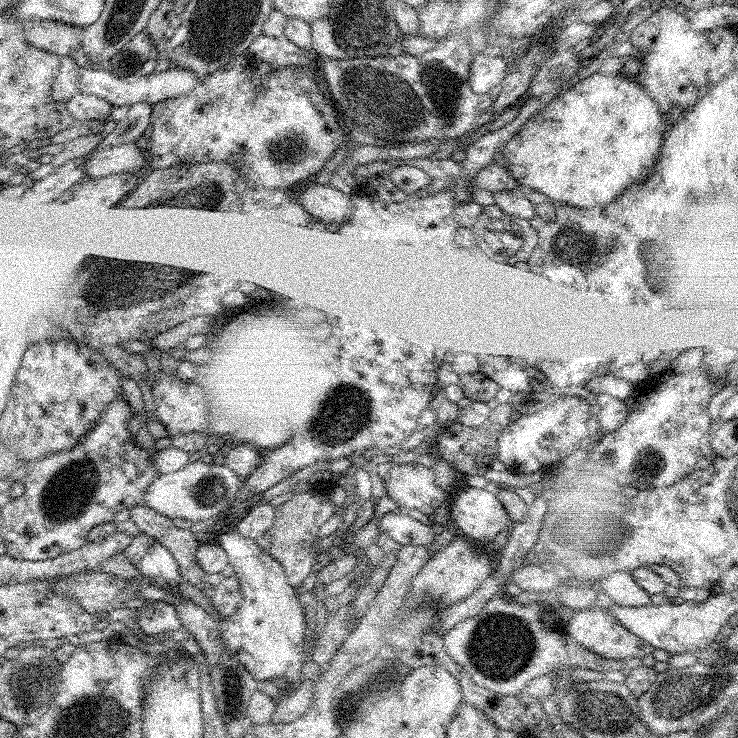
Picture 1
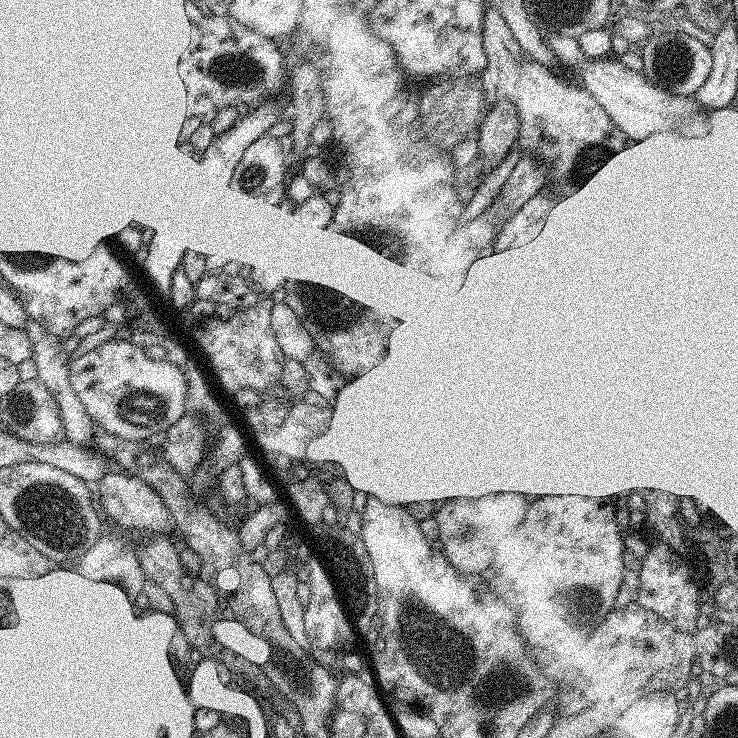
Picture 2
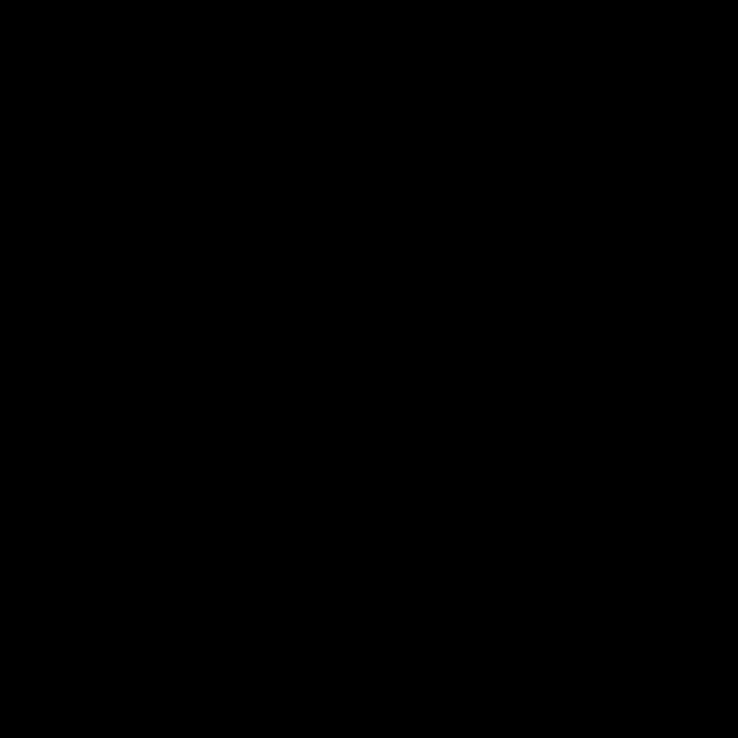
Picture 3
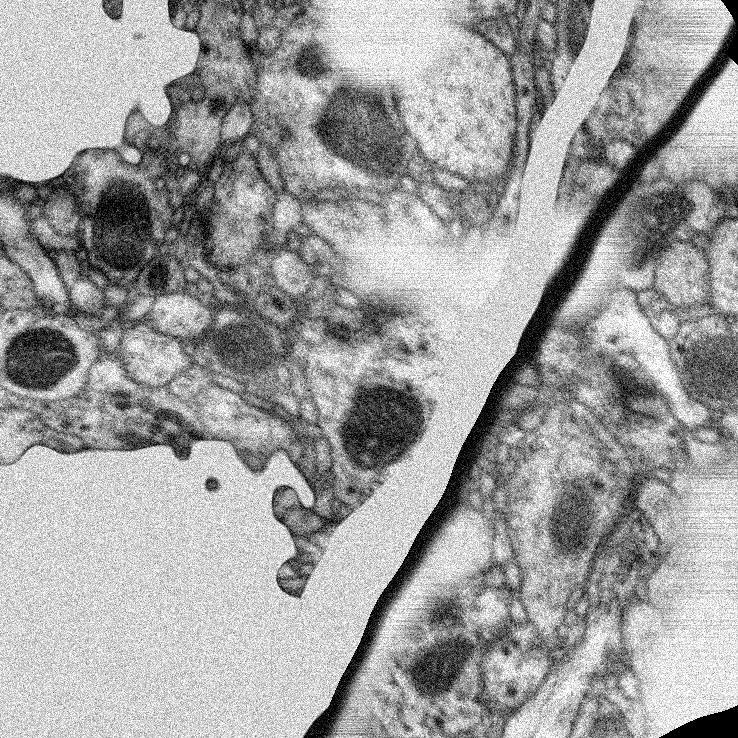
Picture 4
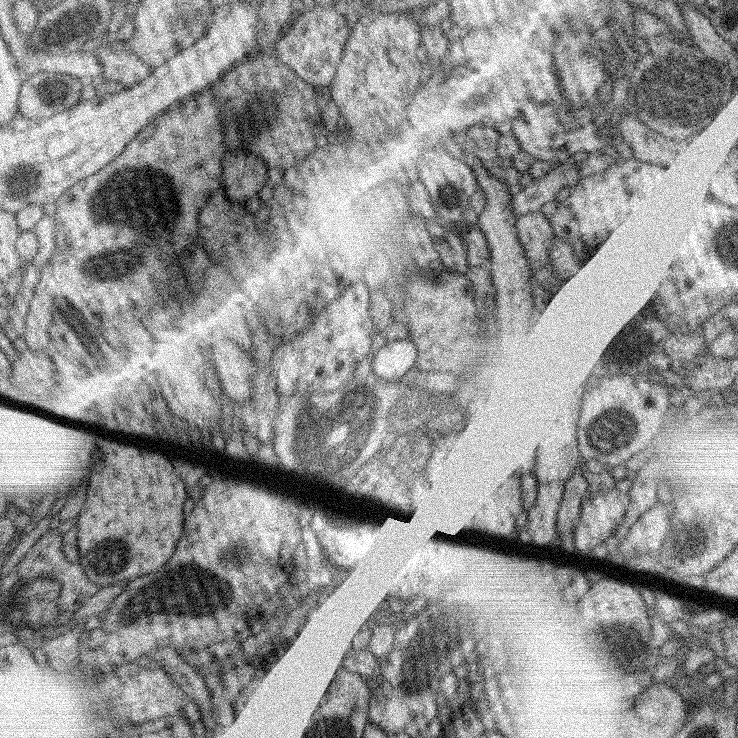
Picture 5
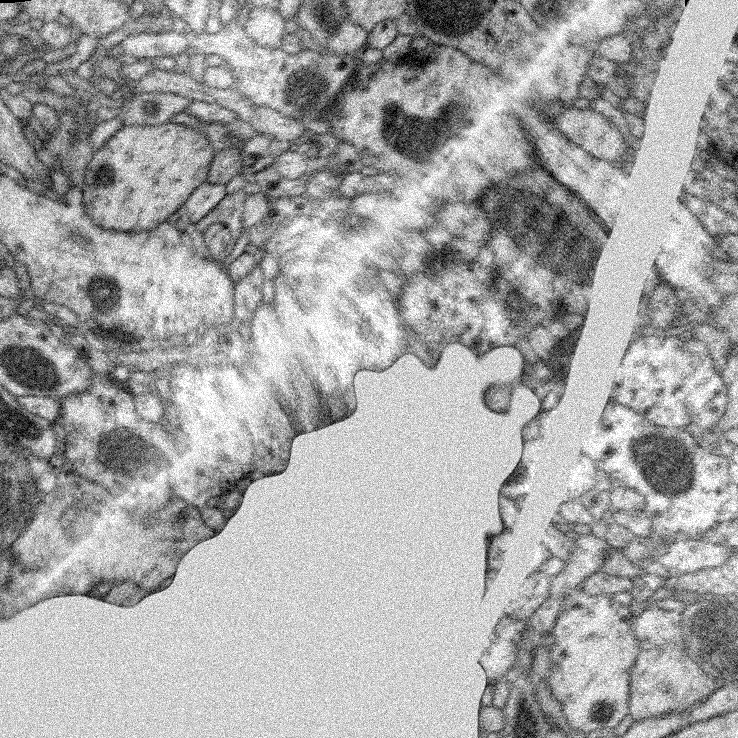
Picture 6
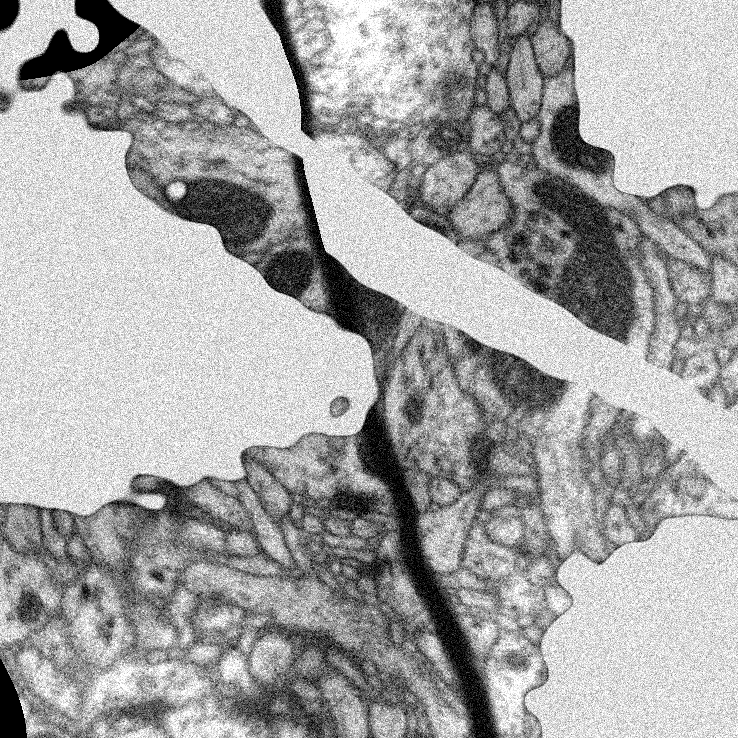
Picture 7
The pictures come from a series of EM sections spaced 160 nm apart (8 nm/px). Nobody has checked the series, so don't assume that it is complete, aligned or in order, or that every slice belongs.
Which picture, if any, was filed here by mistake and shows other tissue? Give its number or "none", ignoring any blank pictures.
none

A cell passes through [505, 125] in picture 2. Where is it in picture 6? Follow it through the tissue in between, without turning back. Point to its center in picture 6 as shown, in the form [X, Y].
[471, 223]

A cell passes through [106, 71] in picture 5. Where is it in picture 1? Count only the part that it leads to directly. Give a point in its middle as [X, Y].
[83, 107]

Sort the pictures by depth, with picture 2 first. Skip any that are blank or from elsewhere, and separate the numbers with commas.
2, 5, 6, 1, 4, 7

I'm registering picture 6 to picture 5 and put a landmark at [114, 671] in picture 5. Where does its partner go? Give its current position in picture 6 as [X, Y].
[6, 233]

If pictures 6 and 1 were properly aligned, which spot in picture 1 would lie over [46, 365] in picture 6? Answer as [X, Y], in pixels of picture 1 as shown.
[724, 362]

